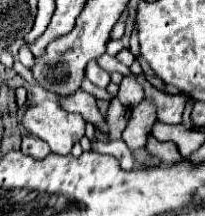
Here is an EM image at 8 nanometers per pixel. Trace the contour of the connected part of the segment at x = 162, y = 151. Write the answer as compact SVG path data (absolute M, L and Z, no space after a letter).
M153 136L147 138L145 150L147 150L151 156L159 158L163 164L173 164L173 162L179 162L179 160L181 160L181 158L179 158L181 154L179 154L179 150L177 150L177 146L175 146L173 142L159 142L159 140L155 140Z

